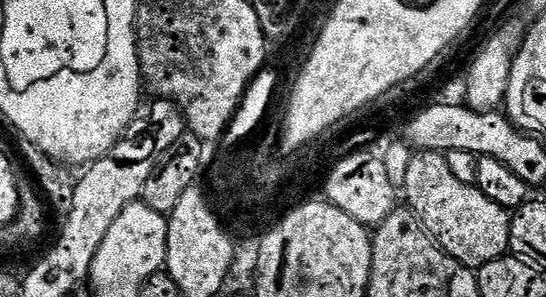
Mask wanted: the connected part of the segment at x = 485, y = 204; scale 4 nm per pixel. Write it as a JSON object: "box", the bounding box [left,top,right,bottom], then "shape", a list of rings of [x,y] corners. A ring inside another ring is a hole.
{"box":[402,151,512,267],"shape":[[[416,151],[404,169],[402,197],[407,208],[420,220],[429,237],[458,263],[479,267],[497,261],[509,252],[512,240],[512,219],[494,199],[486,196],[475,184],[463,181],[452,170],[445,154]]]}

